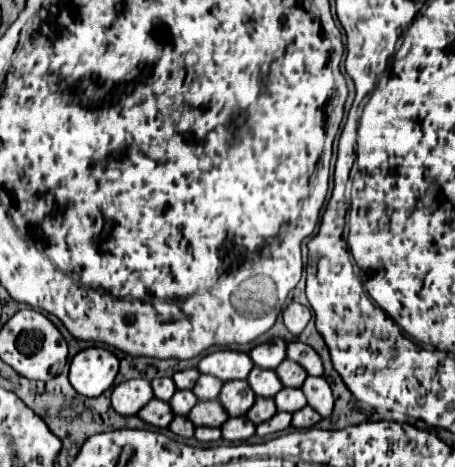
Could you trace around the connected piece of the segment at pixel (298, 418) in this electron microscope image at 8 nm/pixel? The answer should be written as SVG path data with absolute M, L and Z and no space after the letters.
M304 407L300 411L296 411L292 415L292 427L294 429L310 429L314 427L322 417L312 409L312 407Z

